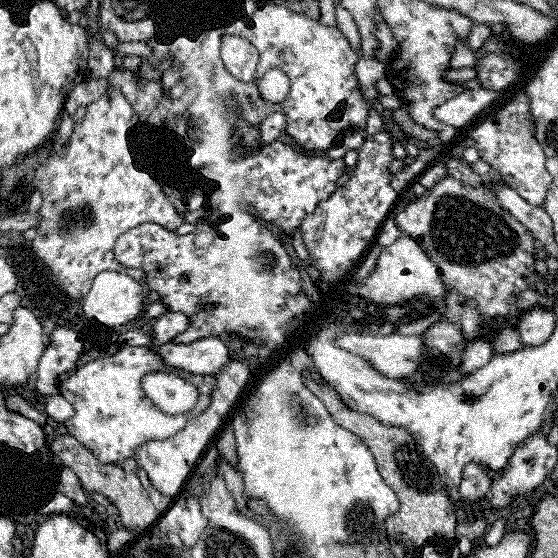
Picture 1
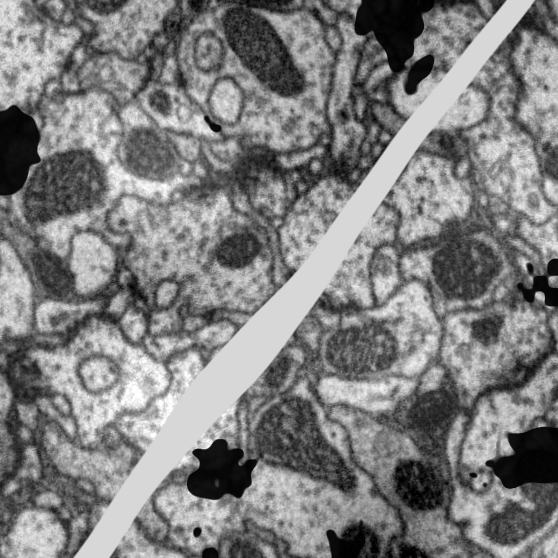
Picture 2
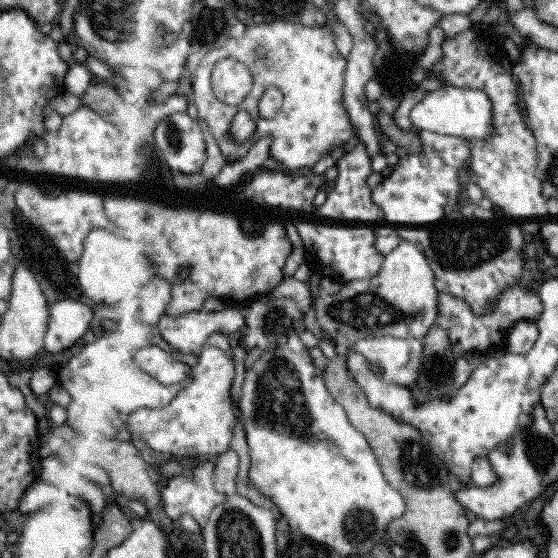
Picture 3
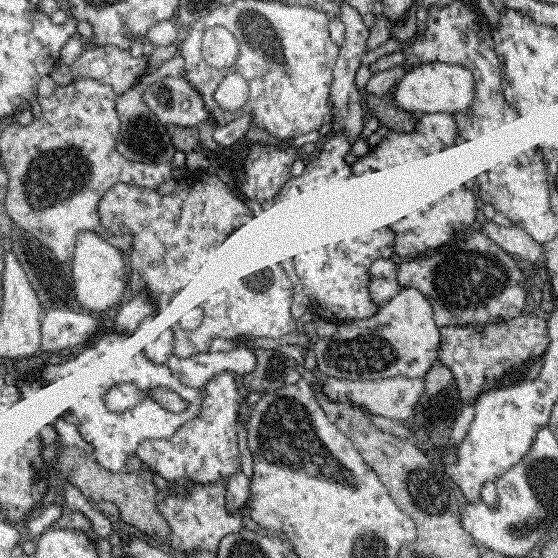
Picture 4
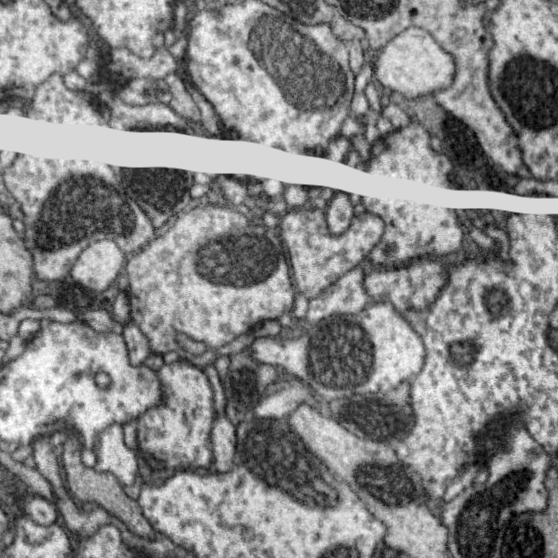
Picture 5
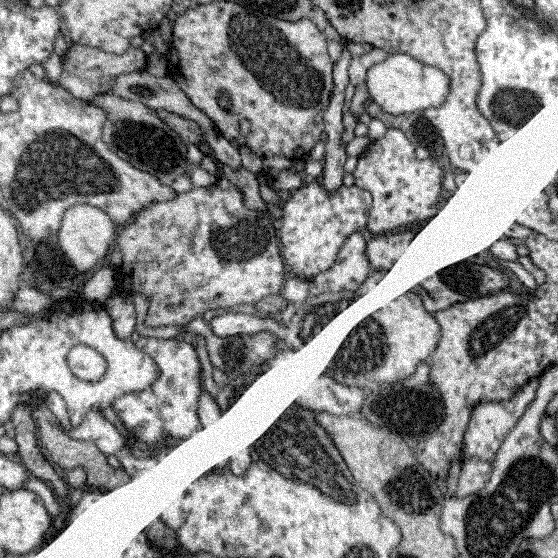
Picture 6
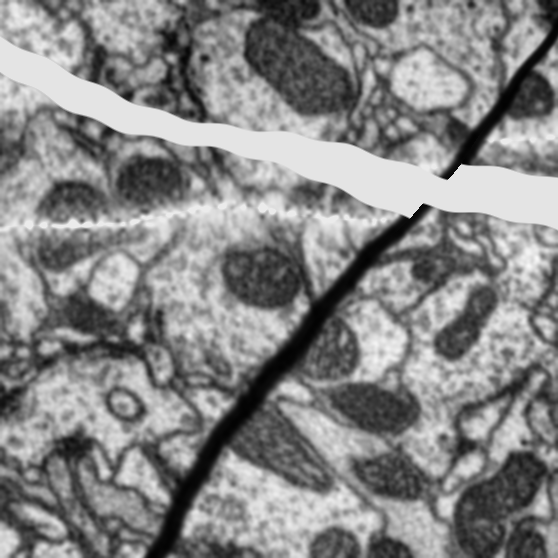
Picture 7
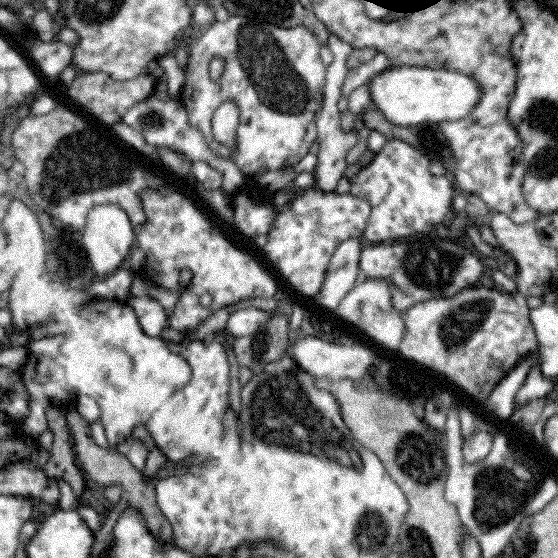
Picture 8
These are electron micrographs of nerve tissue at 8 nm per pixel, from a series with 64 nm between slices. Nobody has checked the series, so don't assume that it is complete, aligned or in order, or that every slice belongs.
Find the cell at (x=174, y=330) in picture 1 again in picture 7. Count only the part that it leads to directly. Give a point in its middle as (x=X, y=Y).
(x=161, y=360)

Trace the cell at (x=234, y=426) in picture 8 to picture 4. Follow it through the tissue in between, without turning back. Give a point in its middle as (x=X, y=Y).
(x=238, y=488)

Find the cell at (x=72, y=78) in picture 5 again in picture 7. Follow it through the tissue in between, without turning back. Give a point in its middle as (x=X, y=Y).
(x=63, y=118)

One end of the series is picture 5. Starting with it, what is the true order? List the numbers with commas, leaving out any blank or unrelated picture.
5, 7, 6, 8, 2, 4, 3, 1

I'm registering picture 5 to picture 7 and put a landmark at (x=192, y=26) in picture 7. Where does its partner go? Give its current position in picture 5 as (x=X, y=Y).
(x=193, y=17)

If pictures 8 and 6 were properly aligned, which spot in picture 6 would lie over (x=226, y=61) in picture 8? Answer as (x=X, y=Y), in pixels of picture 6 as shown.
(x=215, y=44)

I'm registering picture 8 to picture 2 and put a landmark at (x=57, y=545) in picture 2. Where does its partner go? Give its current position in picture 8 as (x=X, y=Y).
(x=88, y=550)

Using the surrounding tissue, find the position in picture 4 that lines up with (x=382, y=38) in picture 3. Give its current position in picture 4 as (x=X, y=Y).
(x=373, y=21)

